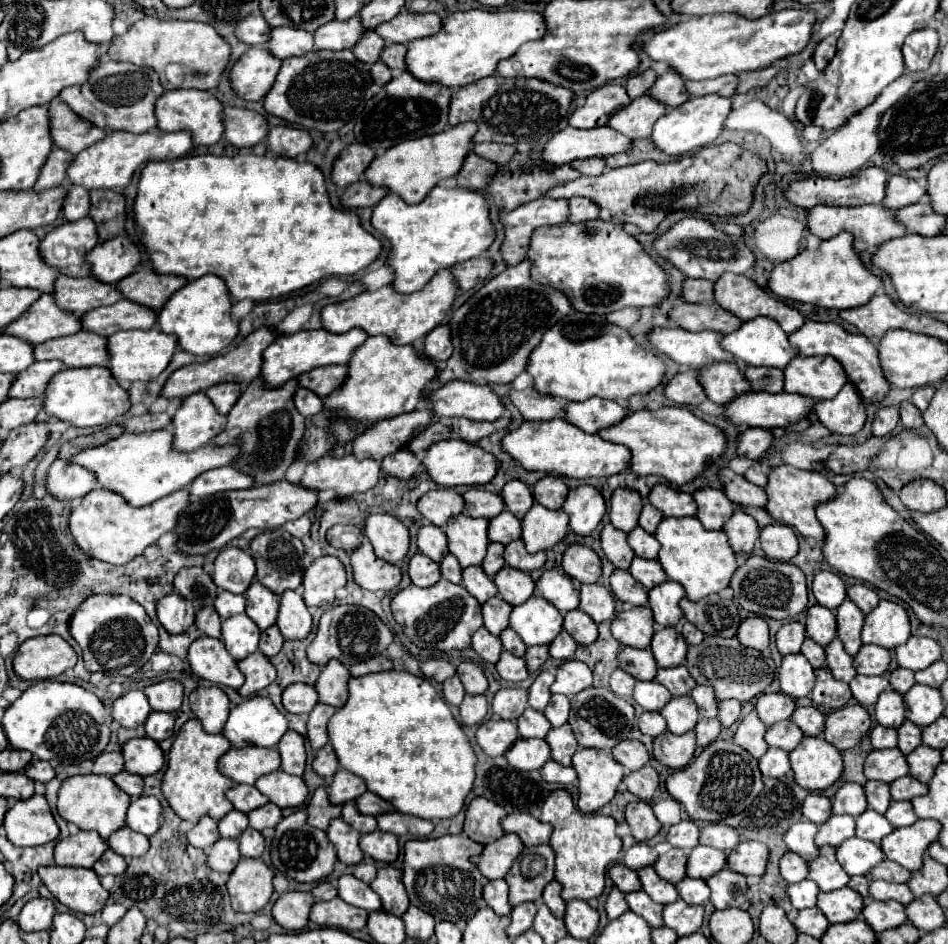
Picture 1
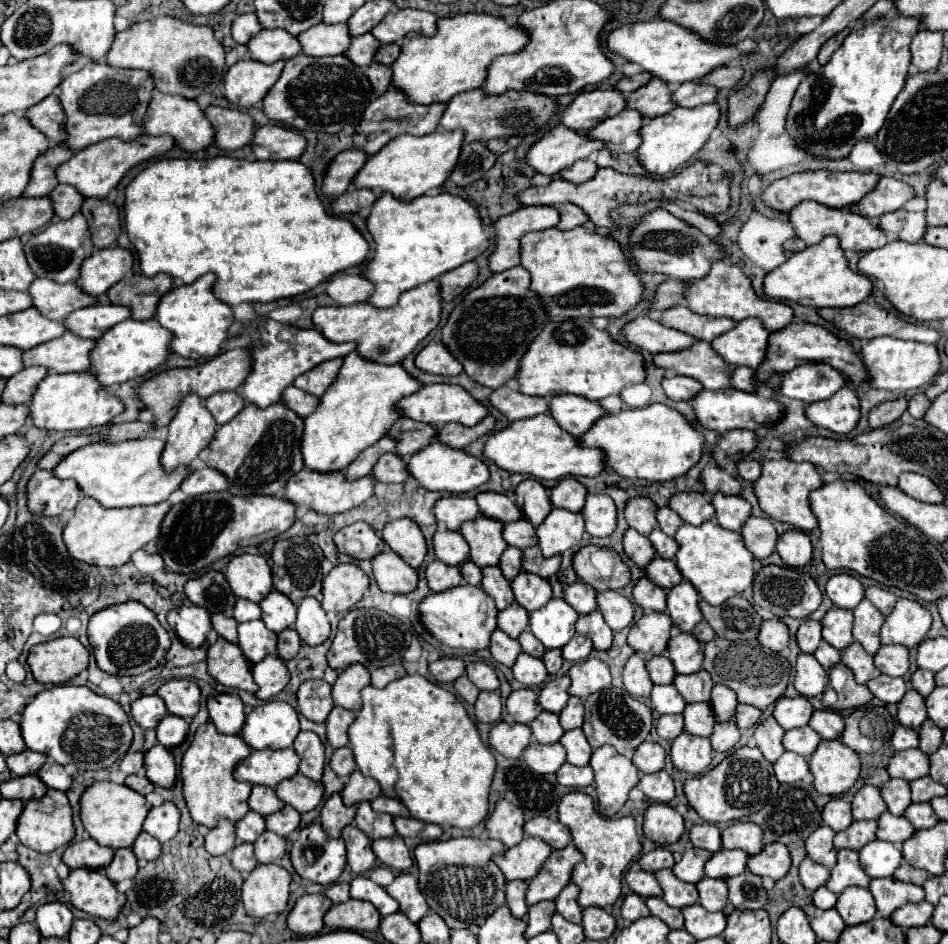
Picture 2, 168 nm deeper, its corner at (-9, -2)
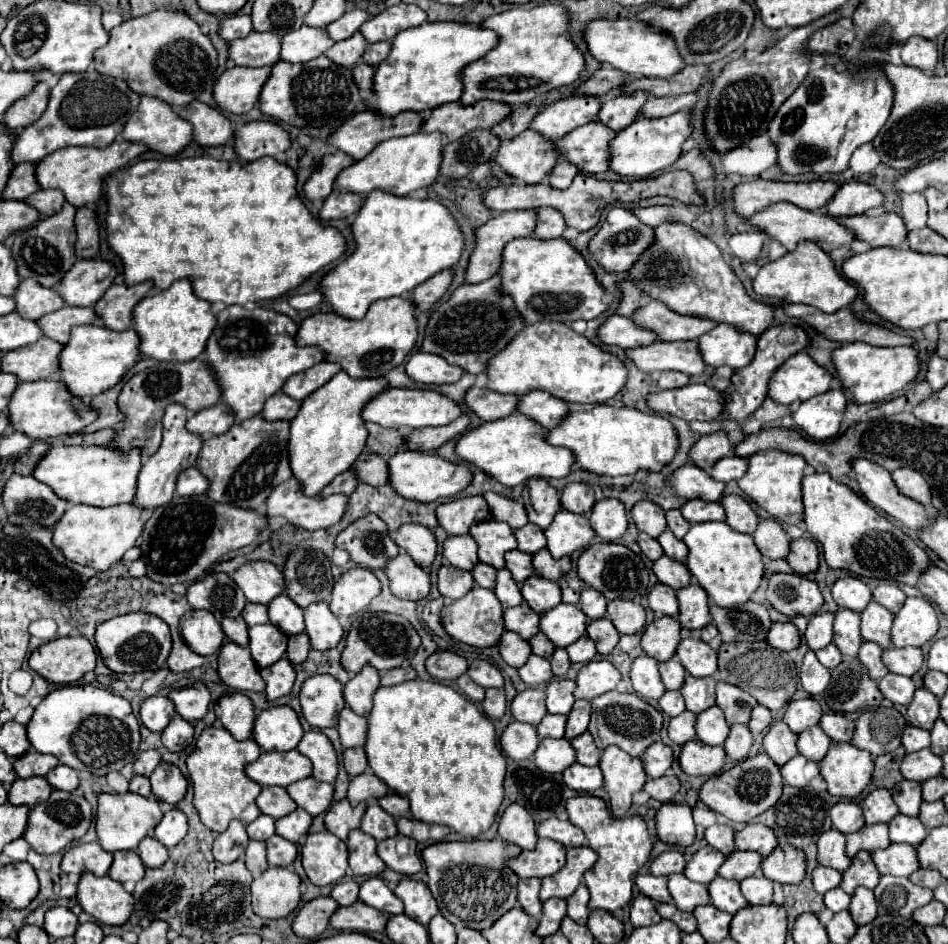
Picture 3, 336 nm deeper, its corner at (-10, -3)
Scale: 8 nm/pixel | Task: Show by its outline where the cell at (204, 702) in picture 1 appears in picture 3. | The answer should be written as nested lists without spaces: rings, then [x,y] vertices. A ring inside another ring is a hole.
[[[243,692],[225,694],[223,698],[219,698],[219,702],[215,704],[215,714],[221,720],[223,728],[227,728],[235,740],[251,738],[255,706]]]

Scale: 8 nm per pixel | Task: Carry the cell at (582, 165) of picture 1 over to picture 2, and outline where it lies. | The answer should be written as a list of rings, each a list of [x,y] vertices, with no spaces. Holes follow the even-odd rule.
[[[582,159],[572,163],[572,167],[566,167],[564,171],[560,171],[560,177],[570,181],[570,183],[584,183],[588,179],[592,179],[596,175],[598,167],[592,159]]]

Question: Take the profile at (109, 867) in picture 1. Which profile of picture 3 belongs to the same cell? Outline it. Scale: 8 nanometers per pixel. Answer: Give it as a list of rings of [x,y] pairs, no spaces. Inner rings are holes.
[[[121,850],[121,852],[115,852],[113,854],[115,860],[109,868],[109,878],[117,880],[117,882],[127,882],[127,880],[141,880],[143,874],[145,874],[145,868],[143,868],[143,862],[141,858],[137,856],[137,852],[133,850]]]

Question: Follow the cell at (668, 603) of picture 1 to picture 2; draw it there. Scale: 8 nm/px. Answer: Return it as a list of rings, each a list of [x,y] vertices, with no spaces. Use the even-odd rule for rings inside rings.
[[[682,581],[668,591],[668,615],[682,633],[692,633],[696,623],[704,619],[698,599],[698,591],[688,581]]]

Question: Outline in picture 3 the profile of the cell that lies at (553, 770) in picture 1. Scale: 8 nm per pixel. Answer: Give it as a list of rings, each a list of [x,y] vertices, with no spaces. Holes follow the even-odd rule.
[[[575,762],[563,772],[563,778],[565,778],[565,784],[577,792],[593,792],[603,786],[603,774],[599,766],[589,768]]]

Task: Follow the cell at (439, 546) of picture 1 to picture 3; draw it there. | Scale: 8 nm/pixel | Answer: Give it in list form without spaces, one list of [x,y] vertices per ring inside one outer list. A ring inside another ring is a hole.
[[[469,534],[447,536],[443,542],[443,558],[461,570],[473,570],[473,566],[479,562],[477,544]]]

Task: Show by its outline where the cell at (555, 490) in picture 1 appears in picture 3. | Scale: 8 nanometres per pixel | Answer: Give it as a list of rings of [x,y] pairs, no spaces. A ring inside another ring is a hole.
[[[571,482],[561,492],[561,508],[575,514],[587,514],[593,508],[593,502],[593,490],[581,482]]]

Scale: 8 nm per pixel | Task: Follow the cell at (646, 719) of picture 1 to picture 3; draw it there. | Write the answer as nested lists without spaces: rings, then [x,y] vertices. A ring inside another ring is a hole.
[[[685,710],[679,716],[671,718],[669,726],[667,726],[667,734],[679,746],[685,744],[687,740],[691,740],[695,736],[695,714]]]

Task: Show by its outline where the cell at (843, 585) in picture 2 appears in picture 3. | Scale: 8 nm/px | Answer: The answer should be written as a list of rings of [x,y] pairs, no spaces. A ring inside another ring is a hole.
[[[843,576],[843,578],[839,578],[833,584],[831,594],[833,594],[833,600],[841,608],[849,608],[853,612],[861,612],[869,604],[869,600],[871,600],[869,586],[863,584],[855,576]]]

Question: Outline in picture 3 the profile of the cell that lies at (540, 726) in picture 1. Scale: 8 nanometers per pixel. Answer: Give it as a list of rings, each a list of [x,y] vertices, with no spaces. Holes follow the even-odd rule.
[[[547,714],[537,726],[537,734],[539,738],[563,738],[565,724],[567,724],[567,716]]]

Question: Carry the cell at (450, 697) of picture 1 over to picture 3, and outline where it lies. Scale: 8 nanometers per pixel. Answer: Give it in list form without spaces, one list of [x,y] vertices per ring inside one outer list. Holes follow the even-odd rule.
[[[463,674],[459,680],[457,680],[457,686],[463,690],[463,694],[471,700],[471,702],[481,702],[485,698],[485,690],[481,686],[477,686],[467,674]]]

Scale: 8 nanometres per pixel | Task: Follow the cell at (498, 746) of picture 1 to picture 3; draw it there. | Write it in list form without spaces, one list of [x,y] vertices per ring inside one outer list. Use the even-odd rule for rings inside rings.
[[[511,722],[501,734],[499,744],[501,744],[503,754],[513,760],[531,758],[539,746],[537,730],[535,726],[529,726],[525,722]]]

